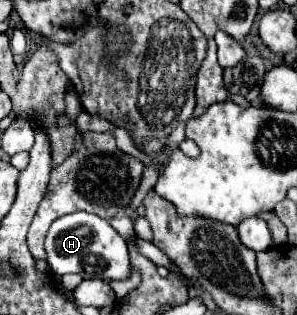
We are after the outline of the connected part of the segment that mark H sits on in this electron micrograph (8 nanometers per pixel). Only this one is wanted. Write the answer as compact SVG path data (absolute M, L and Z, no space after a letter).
M73 212L57 218L45 238L47 264L59 276L77 272L83 278L101 278L101 280L127 280L131 276L129 262L129 244L119 232L109 224L109 220L99 218L89 212Z

